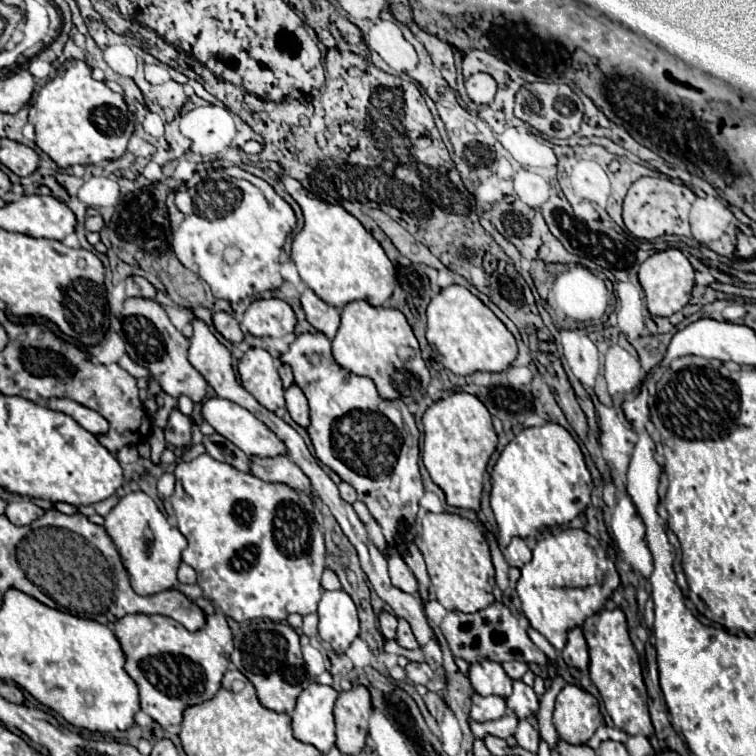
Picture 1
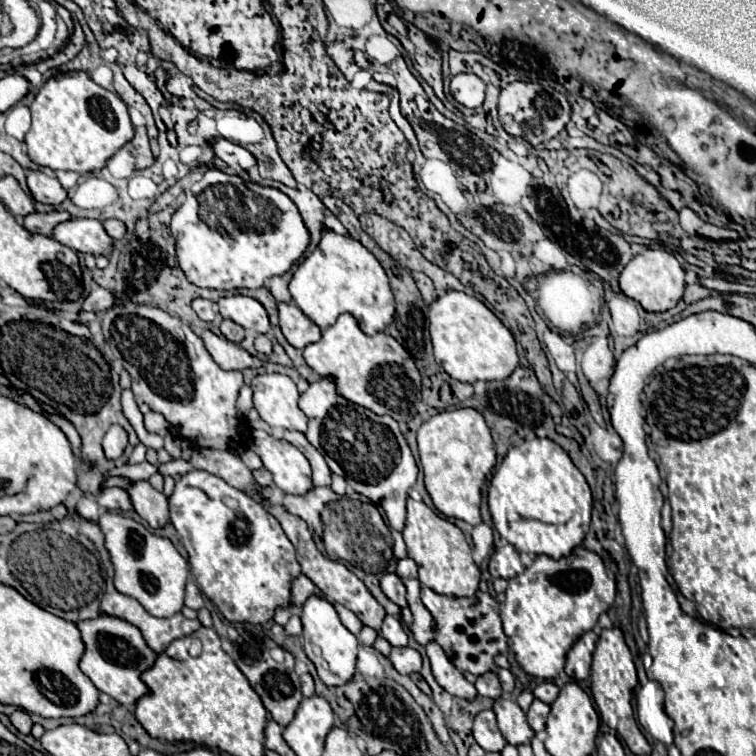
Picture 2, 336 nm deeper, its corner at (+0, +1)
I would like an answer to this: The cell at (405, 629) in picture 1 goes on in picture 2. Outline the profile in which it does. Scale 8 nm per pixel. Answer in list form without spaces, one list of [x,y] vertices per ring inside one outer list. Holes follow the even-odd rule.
[[[393,615],[385,617],[385,621],[381,625],[381,633],[395,647],[405,647],[407,645],[407,633],[405,633],[401,621],[397,617],[393,617]]]

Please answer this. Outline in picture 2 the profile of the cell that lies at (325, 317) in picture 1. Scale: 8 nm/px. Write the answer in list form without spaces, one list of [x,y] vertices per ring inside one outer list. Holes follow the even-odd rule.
[[[279,303],[279,327],[285,339],[297,349],[305,349],[309,343],[321,339],[321,329],[293,303]]]

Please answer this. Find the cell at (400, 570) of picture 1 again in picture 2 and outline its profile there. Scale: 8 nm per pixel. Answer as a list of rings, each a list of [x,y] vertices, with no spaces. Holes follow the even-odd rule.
[[[385,573],[385,575],[383,575],[383,579],[381,579],[381,589],[383,589],[383,593],[385,593],[393,603],[397,603],[399,607],[407,607],[405,585],[403,585],[403,581],[401,581],[395,573]]]

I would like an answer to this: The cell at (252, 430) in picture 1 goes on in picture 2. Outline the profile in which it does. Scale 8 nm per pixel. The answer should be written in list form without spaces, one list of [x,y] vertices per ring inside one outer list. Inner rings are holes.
[[[257,429],[251,431],[249,449],[261,457],[265,469],[273,473],[275,485],[285,493],[303,495],[313,489],[311,465],[307,457],[291,443],[275,439],[269,433]]]

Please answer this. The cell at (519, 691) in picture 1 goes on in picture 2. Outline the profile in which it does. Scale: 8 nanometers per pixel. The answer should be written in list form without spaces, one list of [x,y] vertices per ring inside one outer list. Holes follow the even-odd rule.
[[[535,699],[527,711],[527,719],[529,719],[529,725],[539,733],[545,729],[545,721],[547,721],[547,715],[549,715],[549,705]]]

